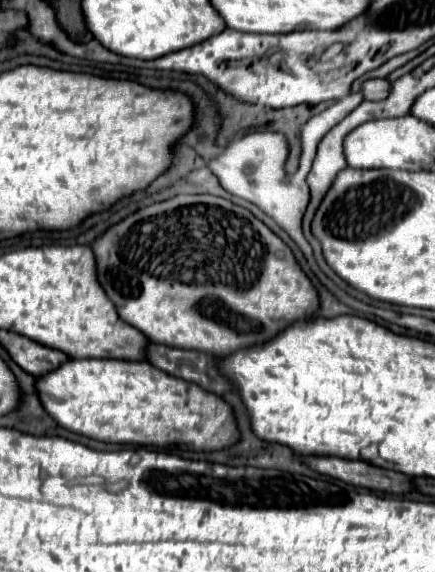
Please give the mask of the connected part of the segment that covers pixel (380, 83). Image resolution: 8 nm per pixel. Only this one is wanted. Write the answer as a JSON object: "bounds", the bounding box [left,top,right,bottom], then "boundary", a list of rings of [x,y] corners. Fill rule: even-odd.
{"bounds":[363,78,391,100],"boundary":[[[373,78],[363,84],[365,100],[383,100],[385,96],[389,96],[389,90],[391,90],[391,84],[389,80],[383,80],[383,78]]]}

